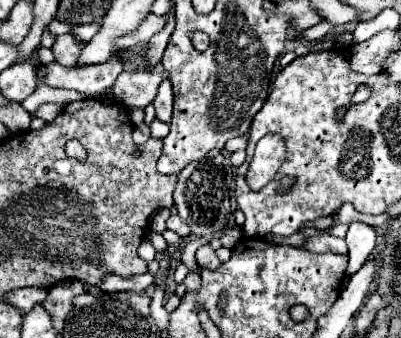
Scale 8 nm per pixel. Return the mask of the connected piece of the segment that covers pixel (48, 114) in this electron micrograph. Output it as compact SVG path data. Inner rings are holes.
M44 104L44 106L40 106L38 110L36 110L36 116L38 118L42 118L42 120L46 120L46 122L52 122L54 118L58 118L60 116L60 106L56 106L56 104Z

